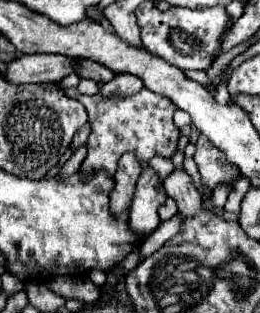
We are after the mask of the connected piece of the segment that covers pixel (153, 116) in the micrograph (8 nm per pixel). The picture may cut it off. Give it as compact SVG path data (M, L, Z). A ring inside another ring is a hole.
M56 83L62 93L68 97L80 101L86 111L88 119L92 123L92 133L88 137L88 155L82 163L82 173L94 173L98 169L104 169L108 175L114 175L118 157L126 151L136 151L138 161L150 161L154 155L172 157L178 147L178 127L172 121L172 115L176 111L174 103L168 101L168 97L162 97L158 93L150 93L150 89L142 89L136 95L130 97L104 97L104 95L82 95L74 87L62 87L62 83Z

